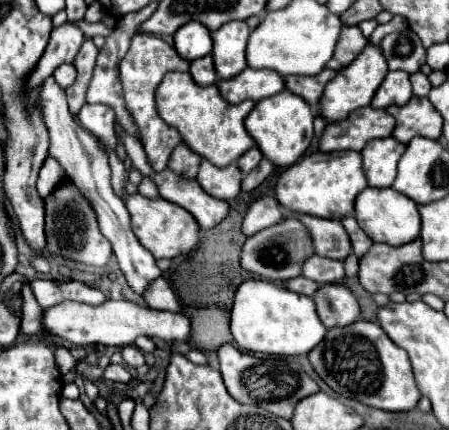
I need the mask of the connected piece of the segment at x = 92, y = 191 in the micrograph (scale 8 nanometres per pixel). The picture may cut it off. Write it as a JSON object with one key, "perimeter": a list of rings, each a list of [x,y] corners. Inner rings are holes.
{"perimeter":[[[53,75],[43,81],[41,93],[37,99],[37,107],[41,109],[45,127],[47,127],[49,137],[51,137],[49,155],[61,163],[67,177],[75,183],[75,187],[79,187],[83,197],[91,203],[91,207],[97,215],[97,223],[101,227],[101,233],[111,241],[113,253],[117,253],[119,267],[125,273],[129,287],[137,293],[143,293],[145,287],[161,275],[161,269],[155,265],[155,257],[147,249],[141,247],[139,239],[131,231],[131,217],[129,217],[129,211],[125,207],[125,201],[119,195],[115,195],[115,191],[111,187],[111,169],[107,163],[107,153],[103,153],[99,149],[95,135],[91,135],[87,129],[83,129],[79,123],[75,123],[75,119],[71,117],[71,113],[67,109],[65,89],[55,83]]]}

